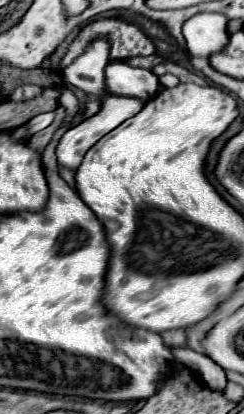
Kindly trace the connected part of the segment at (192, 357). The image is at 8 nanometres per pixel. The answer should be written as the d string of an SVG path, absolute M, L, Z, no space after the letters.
M173 348L175 356L187 364L193 372L199 372L203 382L211 388L211 390L223 390L225 384L227 384L227 378L225 378L225 372L221 366L217 366L211 358L191 350L191 348Z

